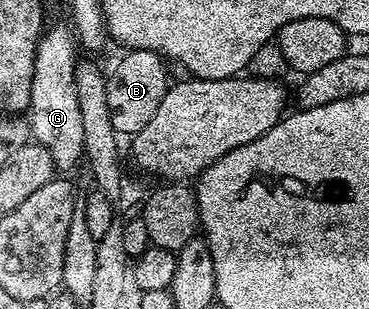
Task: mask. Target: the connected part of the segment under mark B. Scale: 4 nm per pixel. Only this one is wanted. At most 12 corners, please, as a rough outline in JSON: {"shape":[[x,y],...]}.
{"shape":[[132,49],[106,77],[115,133],[146,126],[168,88],[159,53]]}

